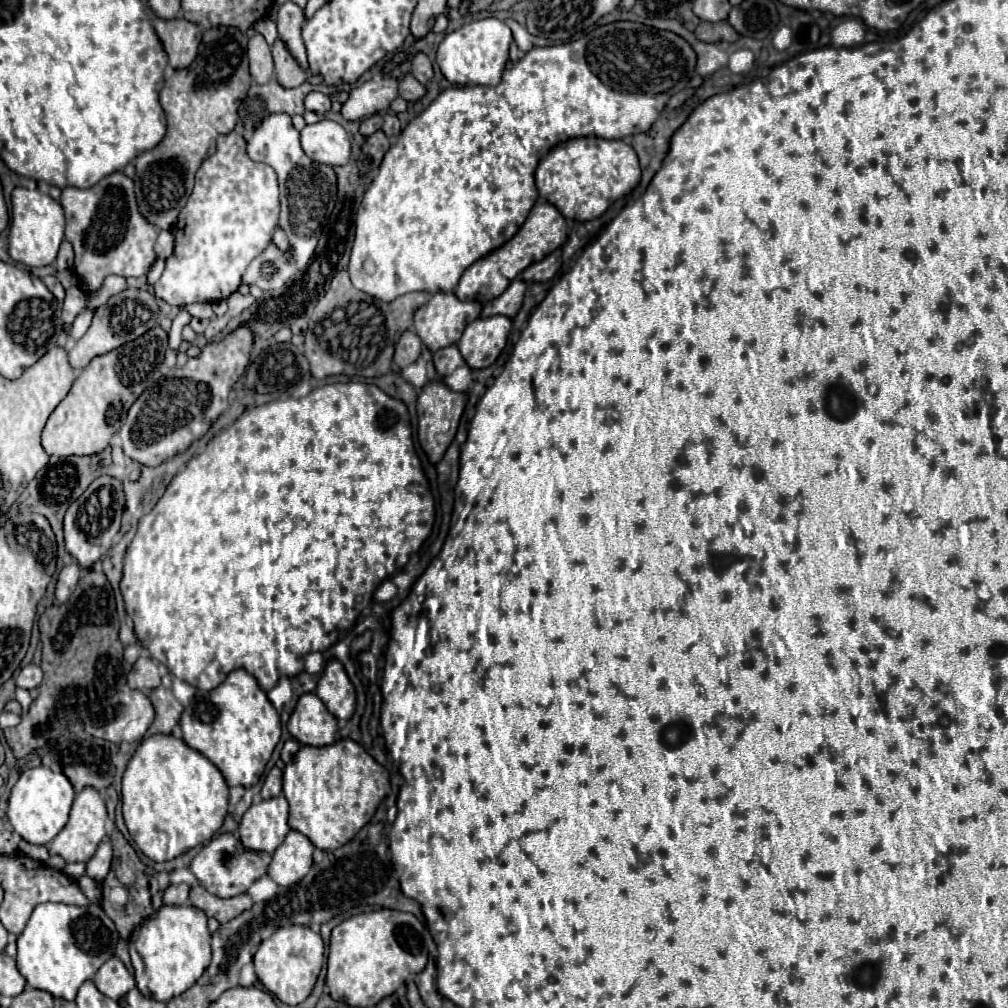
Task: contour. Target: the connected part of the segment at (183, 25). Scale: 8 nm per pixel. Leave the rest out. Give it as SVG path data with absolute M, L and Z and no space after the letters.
M154 17L154 29L162 41L162 47L168 55L168 63L172 69L188 67L196 55L202 41L202 27L186 21L186 19L172 19L162 21Z

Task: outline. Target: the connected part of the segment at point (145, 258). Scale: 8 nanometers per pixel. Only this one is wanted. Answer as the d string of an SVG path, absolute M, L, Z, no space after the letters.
M116 171L90 189L66 187L62 189L60 203L66 213L66 239L74 245L74 253L76 253L74 271L76 275L80 275L80 281L86 287L86 291L96 291L102 285L104 277L112 273L122 277L140 277L148 273L148 269L156 261L154 241L158 231L144 217L140 217L134 197L134 181L130 177L126 177L122 171Z

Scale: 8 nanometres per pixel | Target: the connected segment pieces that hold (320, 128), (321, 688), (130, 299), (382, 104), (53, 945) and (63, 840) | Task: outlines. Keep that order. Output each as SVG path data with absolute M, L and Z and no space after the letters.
M322 119L300 131L304 153L324 165L346 165L350 159L350 139L342 125Z
M336 659L328 661L328 665L324 667L322 677L318 681L316 695L324 701L328 711L338 721L346 721L352 717L354 707L356 707L356 693L354 693L350 679L346 677L346 671L340 665L340 661L336 661Z
M128 287L126 291L114 295L108 299L106 305L98 307L94 311L94 319L90 329L86 331L86 335L82 339L76 341L74 349L70 351L70 365L76 371L82 371L94 357L98 355L106 355L108 351L114 351L138 337L142 337L146 331L150 331L150 327L156 325L160 317L160 307L156 303L154 293L150 293L148 289L138 289L138 287Z
M376 75L374 79L354 87L350 99L342 105L342 117L348 121L360 121L374 113L386 111L398 97L400 79L394 75Z
M42 903L32 911L30 921L26 923L22 935L18 935L18 971L26 977L28 985L52 993L58 999L74 1001L80 985L96 975L96 971L114 957L118 945L118 933L112 919L102 911L100 905L74 907L64 903Z
M92 787L82 789L74 799L74 805L72 805L72 811L70 811L70 821L48 843L50 855L60 855L66 863L86 863L94 855L94 851L98 849L98 843L102 843L102 839L106 837L104 825L106 825L107 818L106 805L104 805L100 793Z

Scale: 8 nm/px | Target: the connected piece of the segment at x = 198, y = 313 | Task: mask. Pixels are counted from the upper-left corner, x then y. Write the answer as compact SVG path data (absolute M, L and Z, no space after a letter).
M194 303L186 305L184 309L195 317L205 317L207 319L215 317L210 303Z

